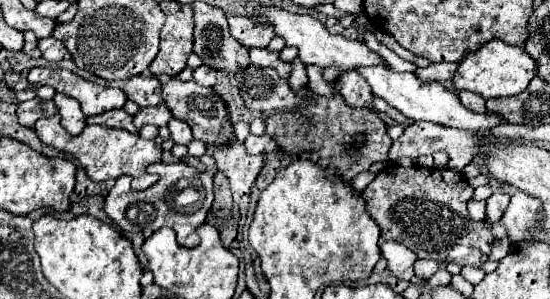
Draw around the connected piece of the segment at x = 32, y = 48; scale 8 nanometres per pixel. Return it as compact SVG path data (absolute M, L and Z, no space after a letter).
M25 33L25 47L23 53L27 53L29 57L41 57L41 51L37 49L37 37L33 33Z

